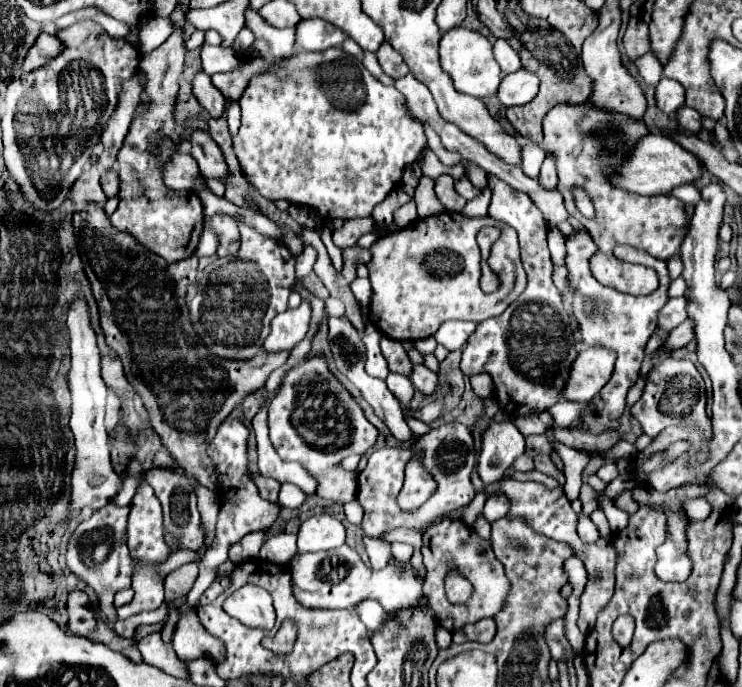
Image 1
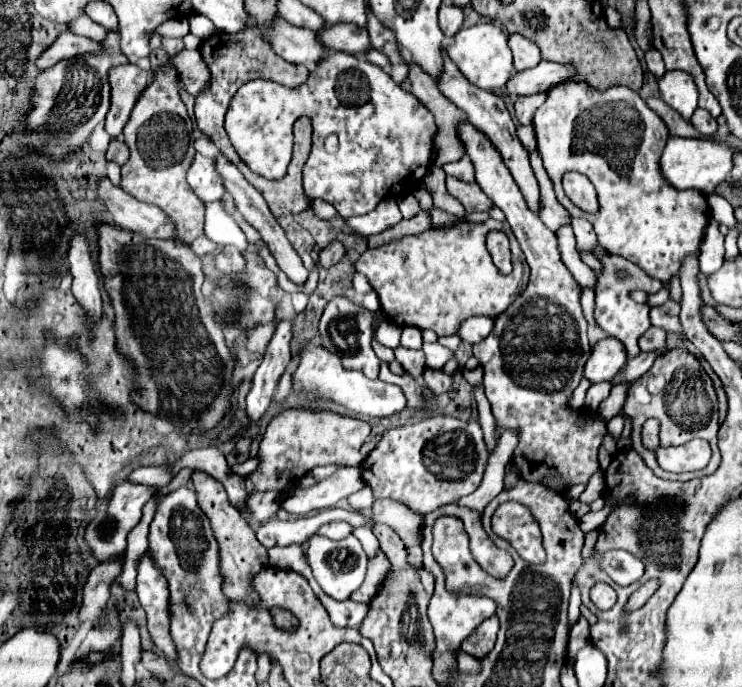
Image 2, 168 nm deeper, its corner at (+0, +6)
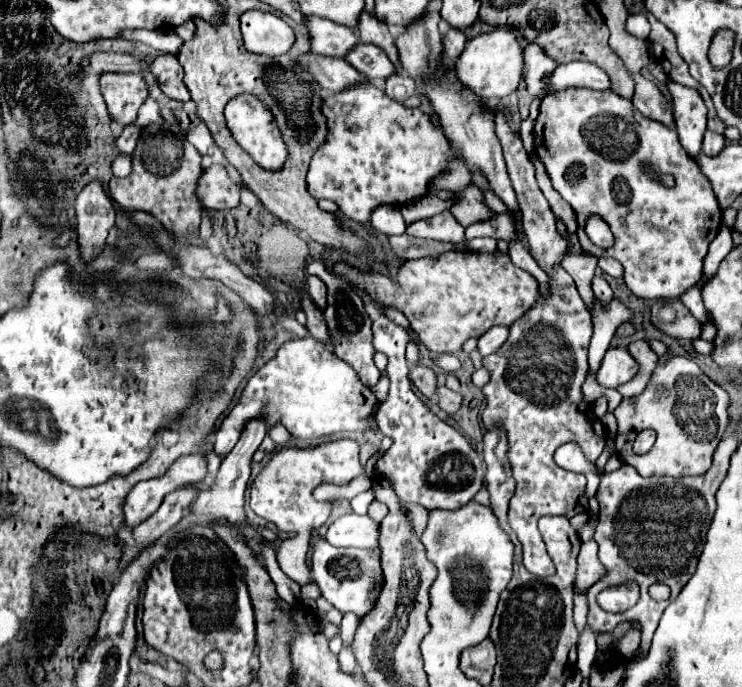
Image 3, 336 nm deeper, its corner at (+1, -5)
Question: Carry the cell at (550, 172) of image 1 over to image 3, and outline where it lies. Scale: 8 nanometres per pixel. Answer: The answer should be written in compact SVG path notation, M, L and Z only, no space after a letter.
M567 254L567 260L563 260L563 268L573 276L577 290L587 304L587 310L593 312L595 306L595 294L591 288L591 280L595 276L598 259L594 256Z

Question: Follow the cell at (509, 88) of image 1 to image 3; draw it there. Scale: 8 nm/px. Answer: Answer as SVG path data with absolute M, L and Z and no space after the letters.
M569 62L561 64L551 76L551 86L547 92L557 92L561 88L593 88L593 90L611 90L609 76L591 62Z

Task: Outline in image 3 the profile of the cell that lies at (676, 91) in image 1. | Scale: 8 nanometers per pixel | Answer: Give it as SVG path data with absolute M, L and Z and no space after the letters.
M669 82L669 92L673 96L673 116L681 146L689 156L699 156L703 134L707 130L707 106L693 88Z

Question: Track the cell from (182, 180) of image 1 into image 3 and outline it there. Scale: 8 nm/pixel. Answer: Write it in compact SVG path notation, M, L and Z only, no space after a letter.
M211 164L209 168L203 170L203 176L199 178L197 198L203 202L205 208L209 210L235 208L239 206L239 196L241 186L229 178L225 166Z

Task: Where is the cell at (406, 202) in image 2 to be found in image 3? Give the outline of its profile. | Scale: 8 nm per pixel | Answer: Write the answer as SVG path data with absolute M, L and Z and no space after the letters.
M445 210L443 214L431 216L427 220L417 220L415 224L407 226L407 234L411 236L431 238L431 240L441 240L441 242L451 242L451 244L459 244L459 240L465 240L463 232L465 228L453 218L449 210Z

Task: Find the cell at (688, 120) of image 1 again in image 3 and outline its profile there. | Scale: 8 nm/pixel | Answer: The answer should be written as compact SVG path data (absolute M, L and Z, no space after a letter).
M707 130L705 132L705 140L703 140L703 154L707 156L717 156L721 150L725 148L725 138Z

